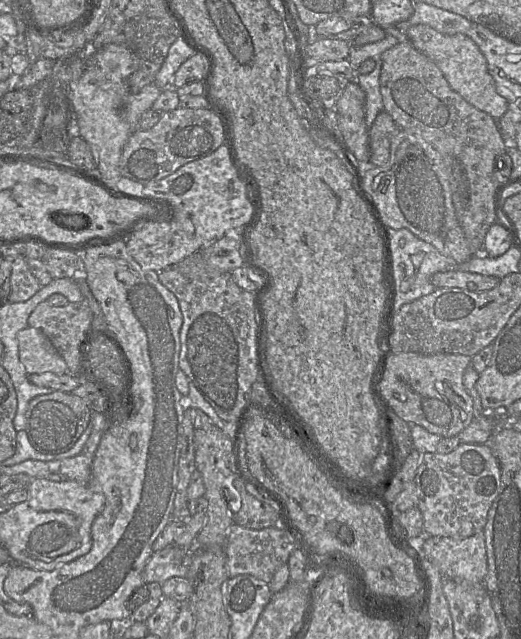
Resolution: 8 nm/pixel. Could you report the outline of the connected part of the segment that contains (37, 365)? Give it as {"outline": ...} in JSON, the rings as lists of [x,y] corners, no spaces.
{"outline":[[[28,326],[18,332],[17,340],[19,360],[28,375],[68,372],[66,362],[40,329]]]}

